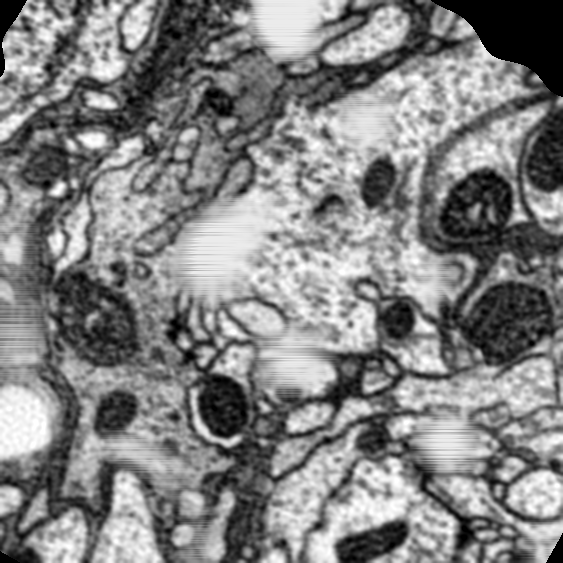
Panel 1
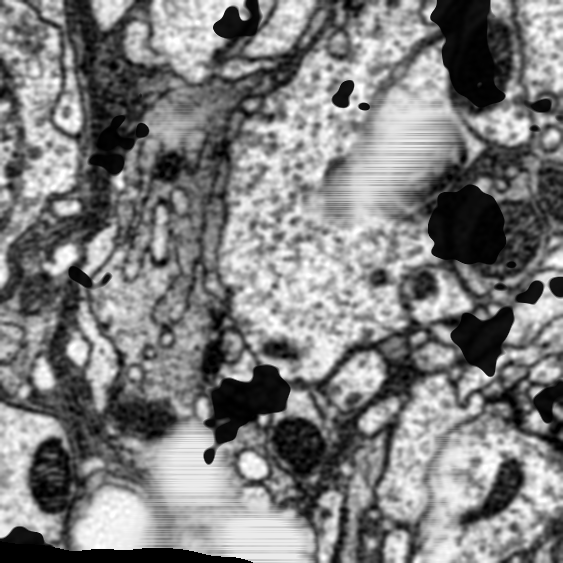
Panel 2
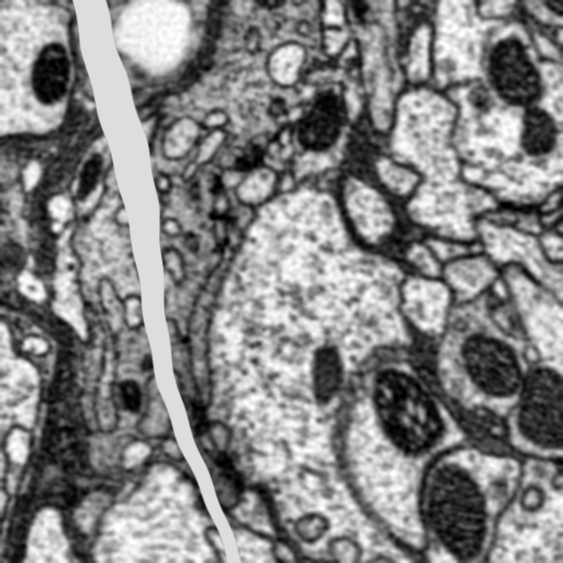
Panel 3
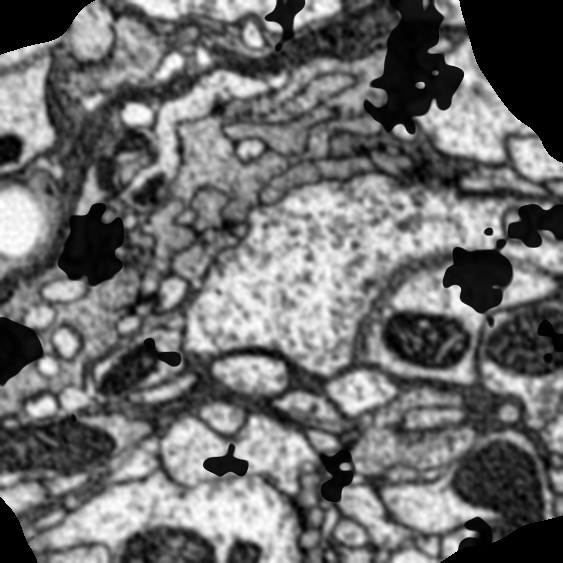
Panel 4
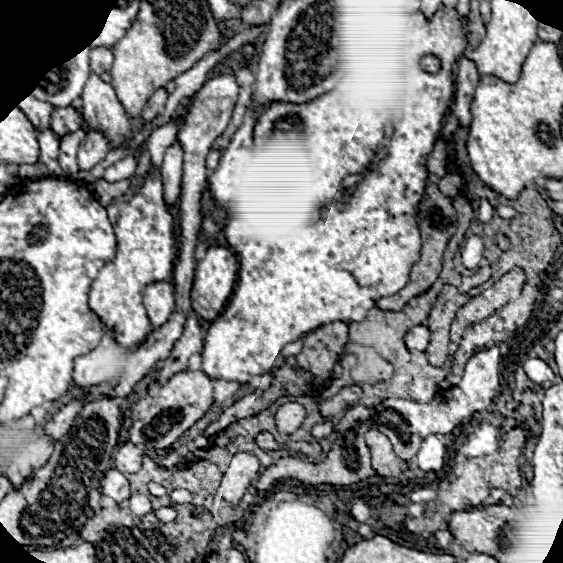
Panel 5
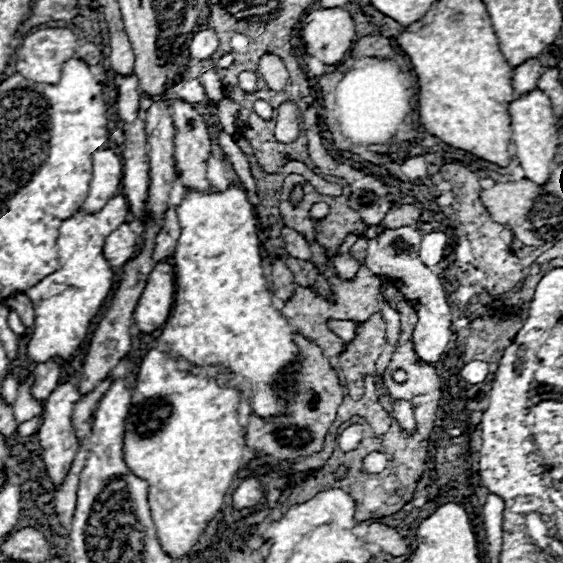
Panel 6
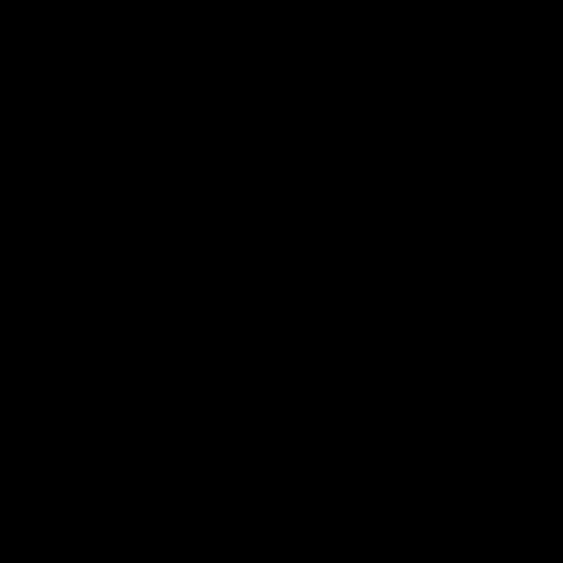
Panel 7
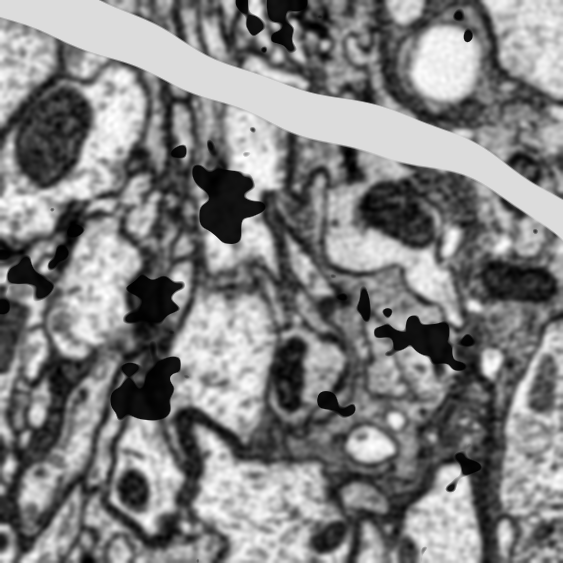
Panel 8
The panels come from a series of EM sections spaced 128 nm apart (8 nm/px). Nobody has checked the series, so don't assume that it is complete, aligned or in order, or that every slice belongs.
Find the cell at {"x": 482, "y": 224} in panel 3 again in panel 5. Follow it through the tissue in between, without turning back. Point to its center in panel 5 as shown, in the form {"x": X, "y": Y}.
{"x": 102, "y": 109}

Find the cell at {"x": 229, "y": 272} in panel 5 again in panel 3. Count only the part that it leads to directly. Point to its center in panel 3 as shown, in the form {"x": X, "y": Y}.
{"x": 370, "y": 216}

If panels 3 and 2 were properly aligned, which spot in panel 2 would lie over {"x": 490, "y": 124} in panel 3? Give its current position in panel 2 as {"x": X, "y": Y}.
{"x": 468, "y": 473}

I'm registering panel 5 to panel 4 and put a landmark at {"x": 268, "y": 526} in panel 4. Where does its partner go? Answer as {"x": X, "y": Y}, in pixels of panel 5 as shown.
{"x": 65, "y": 231}

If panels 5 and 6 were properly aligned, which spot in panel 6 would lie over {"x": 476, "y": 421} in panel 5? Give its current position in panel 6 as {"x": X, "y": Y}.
{"x": 454, "y": 298}

